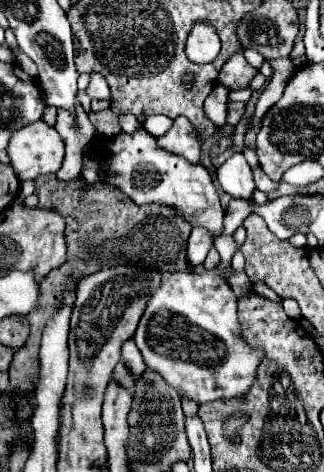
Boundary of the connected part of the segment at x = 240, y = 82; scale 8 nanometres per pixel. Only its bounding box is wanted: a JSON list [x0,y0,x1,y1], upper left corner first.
[218,53,258,89]

